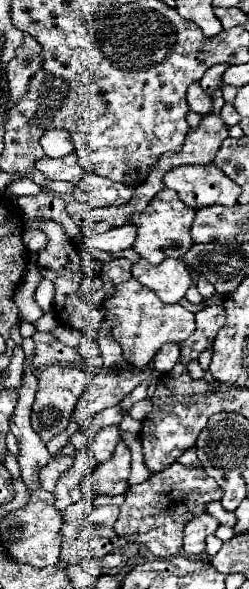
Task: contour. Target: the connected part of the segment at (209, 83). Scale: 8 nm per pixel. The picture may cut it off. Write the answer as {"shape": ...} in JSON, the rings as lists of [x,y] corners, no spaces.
{"shape":[[[217,64],[217,66],[211,66],[207,72],[205,72],[205,76],[201,78],[201,88],[211,96],[213,94],[213,90],[217,90],[219,88],[219,84],[221,84],[221,74],[227,70],[227,66],[225,64]]]}

